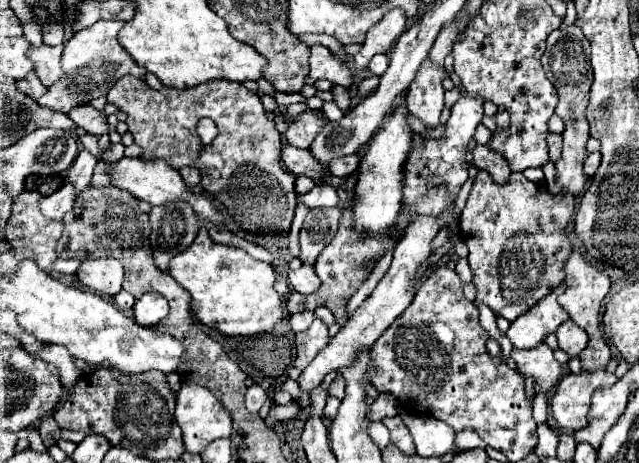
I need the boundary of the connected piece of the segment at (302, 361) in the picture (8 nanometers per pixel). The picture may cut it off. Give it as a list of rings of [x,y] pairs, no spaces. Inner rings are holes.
[[[314,319],[312,325],[306,331],[296,333],[296,367],[302,371],[308,367],[308,363],[316,357],[320,349],[326,347],[330,335],[328,335],[328,325],[322,319]]]

